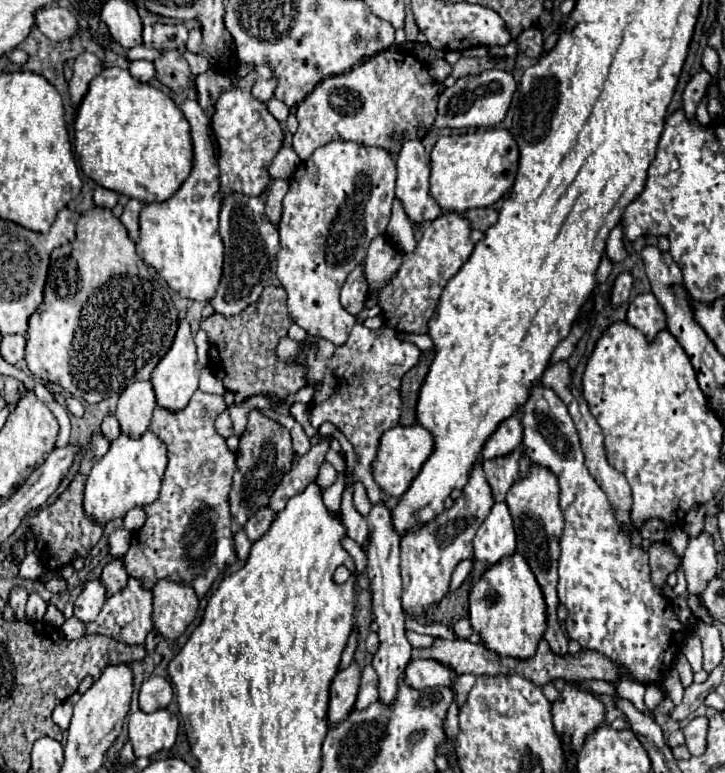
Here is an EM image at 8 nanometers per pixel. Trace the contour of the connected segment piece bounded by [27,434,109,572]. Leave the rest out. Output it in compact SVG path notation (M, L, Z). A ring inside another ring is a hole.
M93 434L89 450L85 454L85 458L81 460L81 468L79 474L73 478L71 486L49 506L41 506L29 520L27 520L27 528L35 534L35 556L39 558L39 562L43 564L45 570L57 572L59 568L71 564L71 560L75 558L87 558L87 554L91 552L93 546L97 546L101 534L103 534L103 526L91 522L85 512L83 512L83 490L85 490L85 480L91 472L91 468L95 466L97 460L101 460L109 450L109 442L105 440L103 434Z

